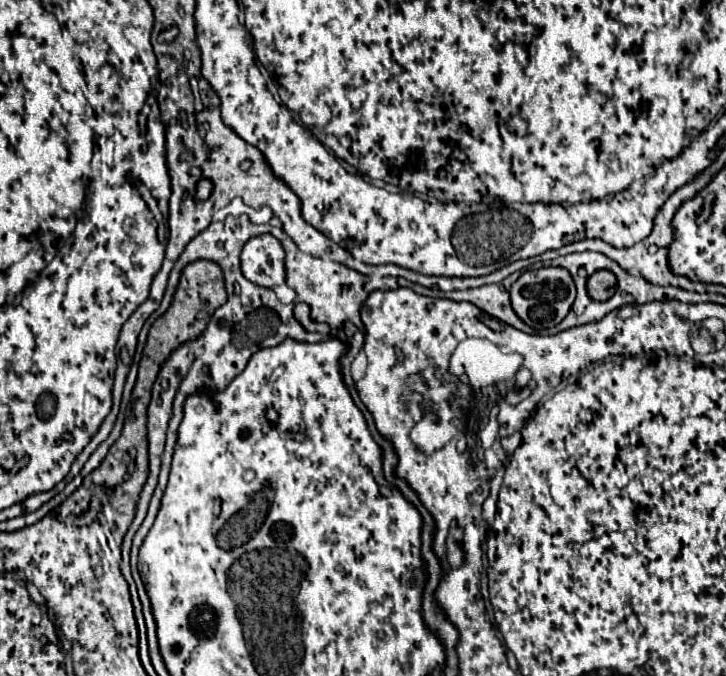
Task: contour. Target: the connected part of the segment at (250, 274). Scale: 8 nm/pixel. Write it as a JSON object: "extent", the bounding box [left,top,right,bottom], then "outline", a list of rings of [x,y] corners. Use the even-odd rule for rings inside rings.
{"extent":[242,234,286,288],"outline":[[[272,234],[254,236],[244,244],[242,250],[242,272],[244,276],[266,288],[276,288],[286,280],[284,248]]]}

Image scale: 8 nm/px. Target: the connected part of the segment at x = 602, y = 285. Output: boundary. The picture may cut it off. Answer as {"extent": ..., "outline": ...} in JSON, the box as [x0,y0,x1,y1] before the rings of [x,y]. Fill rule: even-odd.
{"extent":[588,270,616,300],"outline":[[[598,270],[588,278],[588,294],[594,300],[608,300],[616,292],[616,276],[610,270]]]}

